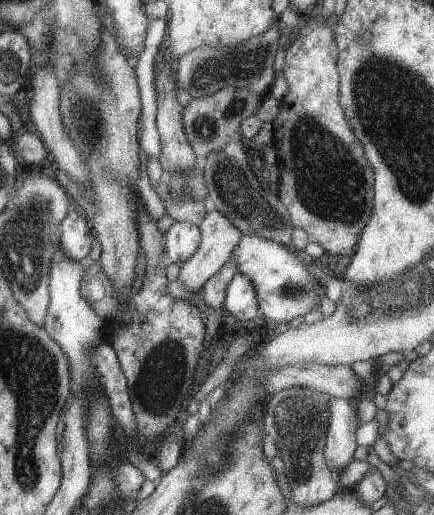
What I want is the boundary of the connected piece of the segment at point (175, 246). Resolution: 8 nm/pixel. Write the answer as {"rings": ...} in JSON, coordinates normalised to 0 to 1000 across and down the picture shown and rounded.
{"rings":[[[435,429],[399,433],[376,456],[382,505],[408,515],[433,507],[461,472],[461,449]]]}

